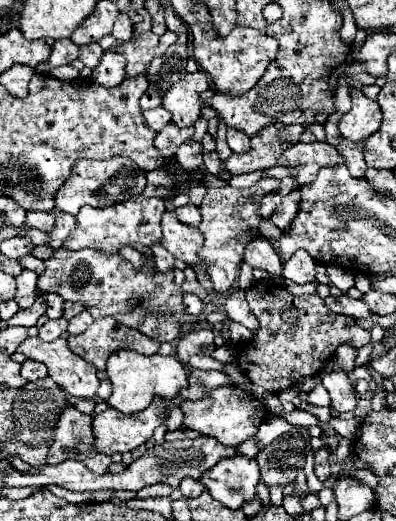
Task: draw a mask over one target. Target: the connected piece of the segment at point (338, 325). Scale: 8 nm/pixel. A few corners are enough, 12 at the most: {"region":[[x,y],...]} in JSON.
{"region":[[272,280],[246,290],[258,316],[236,362],[272,394],[322,372],[340,344],[370,342],[316,294]]}

